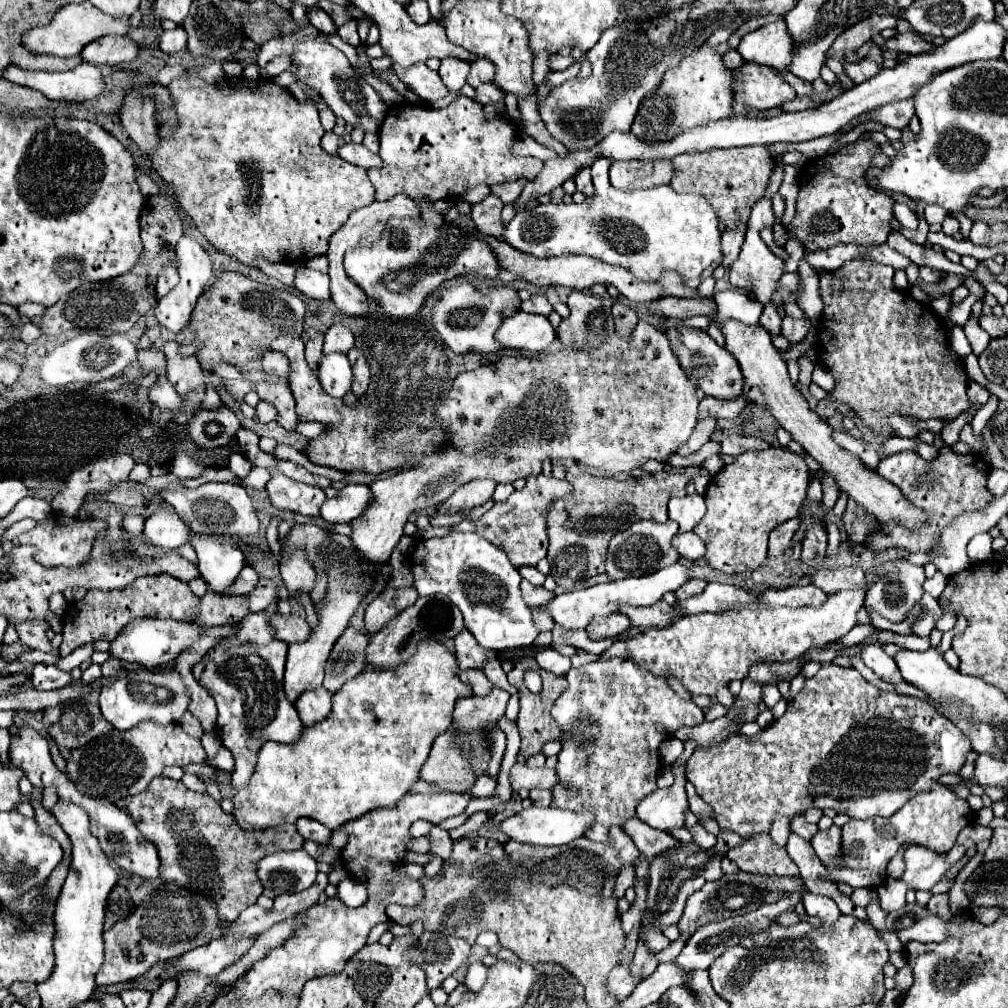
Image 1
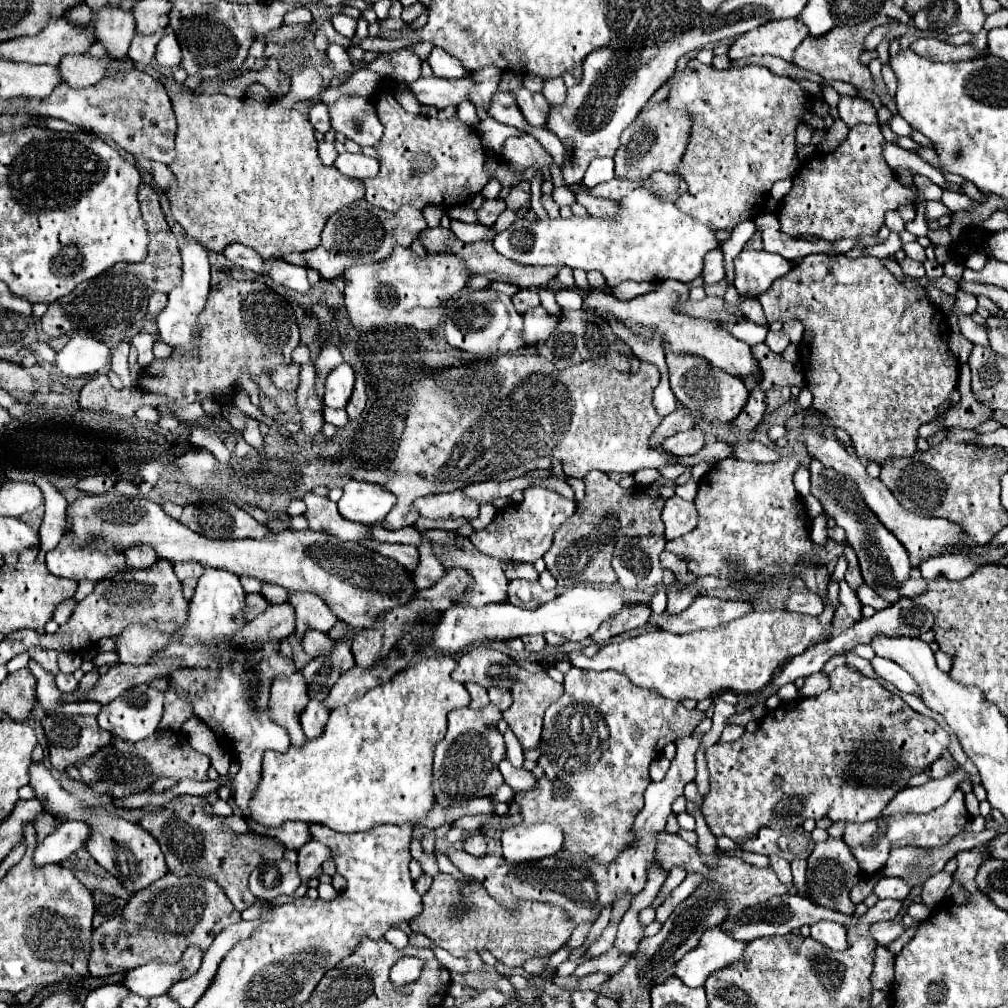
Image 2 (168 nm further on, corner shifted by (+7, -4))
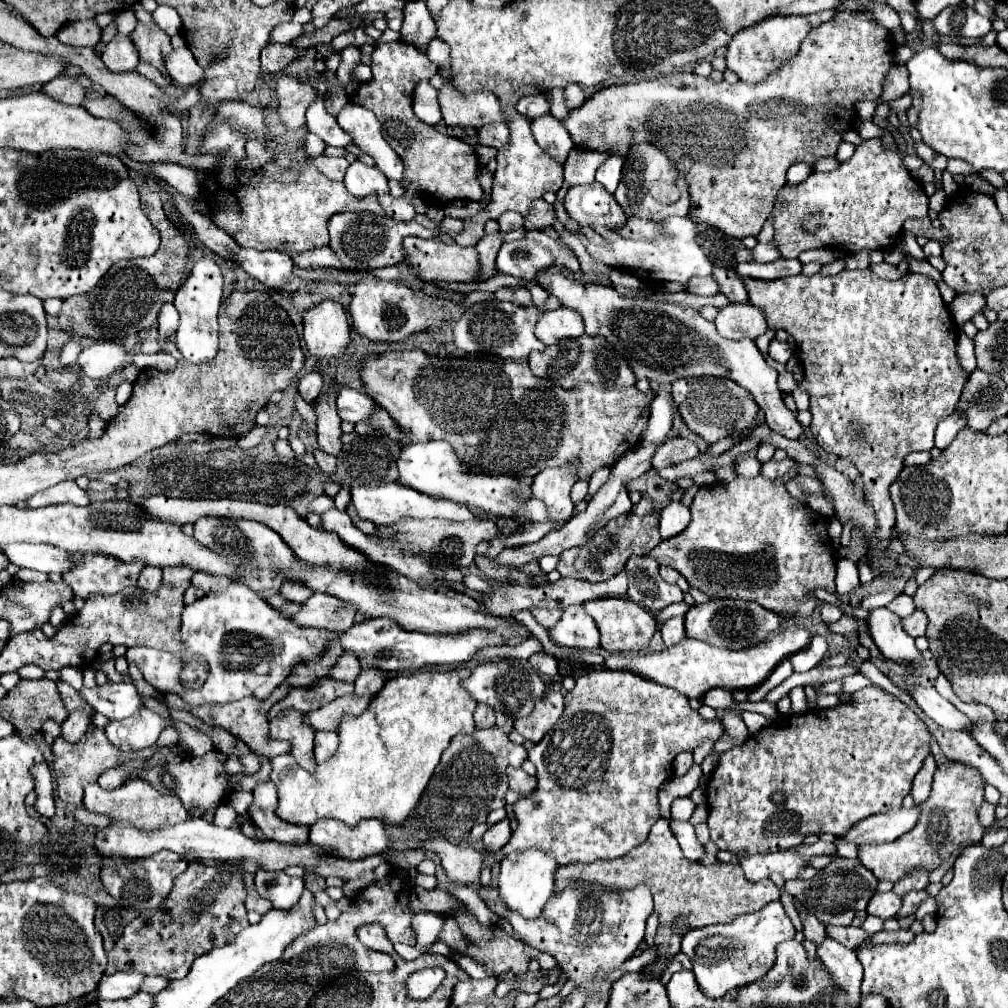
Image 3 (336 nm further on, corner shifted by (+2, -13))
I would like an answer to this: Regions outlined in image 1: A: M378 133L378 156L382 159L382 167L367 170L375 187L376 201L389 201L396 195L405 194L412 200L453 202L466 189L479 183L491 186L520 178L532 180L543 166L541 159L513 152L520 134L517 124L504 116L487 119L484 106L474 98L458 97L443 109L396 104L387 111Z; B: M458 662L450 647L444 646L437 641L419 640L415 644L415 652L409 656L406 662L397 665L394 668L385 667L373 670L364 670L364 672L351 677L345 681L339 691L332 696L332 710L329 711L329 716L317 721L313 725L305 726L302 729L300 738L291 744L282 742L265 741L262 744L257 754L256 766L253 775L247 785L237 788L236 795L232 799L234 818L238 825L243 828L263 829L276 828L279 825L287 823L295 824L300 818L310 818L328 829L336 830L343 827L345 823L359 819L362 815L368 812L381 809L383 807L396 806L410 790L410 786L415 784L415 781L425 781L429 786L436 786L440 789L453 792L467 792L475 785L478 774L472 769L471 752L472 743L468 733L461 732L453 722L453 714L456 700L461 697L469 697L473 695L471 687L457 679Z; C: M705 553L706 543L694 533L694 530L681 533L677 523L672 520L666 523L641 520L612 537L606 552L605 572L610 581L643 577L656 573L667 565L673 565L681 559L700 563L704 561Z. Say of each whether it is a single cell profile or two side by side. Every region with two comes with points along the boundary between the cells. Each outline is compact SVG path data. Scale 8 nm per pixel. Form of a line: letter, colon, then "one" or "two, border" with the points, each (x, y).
A: one
B: two, border (453, 722), (431, 744), (427, 759), (420, 767), (419, 779)
C: two, border (679, 532), (671, 539), (671, 544), (682, 558)

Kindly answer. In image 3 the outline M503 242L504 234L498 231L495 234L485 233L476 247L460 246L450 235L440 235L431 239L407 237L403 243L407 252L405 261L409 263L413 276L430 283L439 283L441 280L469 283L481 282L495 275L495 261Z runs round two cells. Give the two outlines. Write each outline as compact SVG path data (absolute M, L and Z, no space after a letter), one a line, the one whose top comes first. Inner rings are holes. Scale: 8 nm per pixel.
M499 231L495 234L485 233L483 238L477 242L476 251L478 251L482 275L485 279L496 273L495 261L503 242L505 242L504 234Z
M440 235L431 239L421 237L405 238L404 249L406 250L405 261L413 276L430 283L446 282L481 282L485 280L482 275L480 260L476 247L464 247L454 241L450 235Z

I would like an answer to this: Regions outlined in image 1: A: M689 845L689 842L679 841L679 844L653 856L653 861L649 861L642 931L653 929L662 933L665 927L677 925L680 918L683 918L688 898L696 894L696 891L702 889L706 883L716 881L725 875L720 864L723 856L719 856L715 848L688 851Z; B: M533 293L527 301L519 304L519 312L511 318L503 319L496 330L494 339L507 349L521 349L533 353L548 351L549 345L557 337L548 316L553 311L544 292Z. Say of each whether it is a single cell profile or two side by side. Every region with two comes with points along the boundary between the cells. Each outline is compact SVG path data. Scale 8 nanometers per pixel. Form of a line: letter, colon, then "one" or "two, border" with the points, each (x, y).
A: one
B: two, border (519, 310), (533, 313), (547, 317)

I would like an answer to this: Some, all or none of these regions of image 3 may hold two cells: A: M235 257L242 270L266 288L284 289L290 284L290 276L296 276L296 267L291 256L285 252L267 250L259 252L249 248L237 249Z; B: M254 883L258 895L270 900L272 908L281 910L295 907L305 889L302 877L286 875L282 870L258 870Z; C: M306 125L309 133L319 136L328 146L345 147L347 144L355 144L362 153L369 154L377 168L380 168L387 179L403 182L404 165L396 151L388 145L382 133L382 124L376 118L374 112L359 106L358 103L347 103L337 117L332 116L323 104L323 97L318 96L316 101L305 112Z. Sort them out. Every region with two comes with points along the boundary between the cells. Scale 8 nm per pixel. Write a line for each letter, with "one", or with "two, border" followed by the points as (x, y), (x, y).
A: one
B: one
C: two, border (337, 117), (337, 123), (349, 135), (351, 142)

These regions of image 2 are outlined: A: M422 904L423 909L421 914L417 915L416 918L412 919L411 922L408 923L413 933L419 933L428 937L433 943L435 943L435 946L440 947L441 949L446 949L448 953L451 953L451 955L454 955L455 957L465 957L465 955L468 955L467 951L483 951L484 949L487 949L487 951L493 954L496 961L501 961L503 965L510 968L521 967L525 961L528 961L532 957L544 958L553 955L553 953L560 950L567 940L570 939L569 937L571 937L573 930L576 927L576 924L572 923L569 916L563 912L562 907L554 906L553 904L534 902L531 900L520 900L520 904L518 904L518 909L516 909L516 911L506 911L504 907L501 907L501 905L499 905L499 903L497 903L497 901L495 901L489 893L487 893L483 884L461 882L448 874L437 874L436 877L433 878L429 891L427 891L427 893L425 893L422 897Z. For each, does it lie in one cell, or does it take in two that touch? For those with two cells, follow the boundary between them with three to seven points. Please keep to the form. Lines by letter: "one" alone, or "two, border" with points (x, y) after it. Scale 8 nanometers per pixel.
A: one

